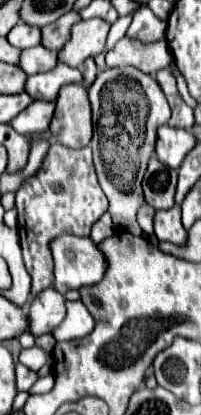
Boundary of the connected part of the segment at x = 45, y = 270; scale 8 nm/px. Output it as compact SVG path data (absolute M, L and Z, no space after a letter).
M52 142L50 152L46 154L46 160L42 162L42 168L34 176L26 178L24 184L18 188L16 210L18 210L18 232L20 232L22 252L24 252L24 264L26 264L28 274L32 276L32 296L38 296L38 292L42 292L54 284L54 262L52 262L52 252L50 252L50 240L54 240L62 234L90 236L92 226L108 210L108 198L104 196L104 192L96 180L90 148L86 146L80 150L72 150L58 142Z

